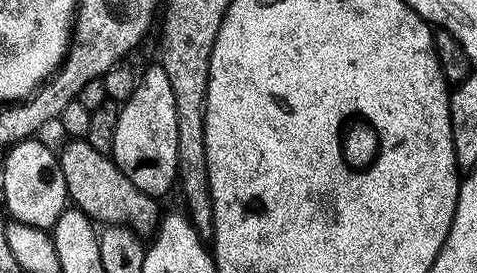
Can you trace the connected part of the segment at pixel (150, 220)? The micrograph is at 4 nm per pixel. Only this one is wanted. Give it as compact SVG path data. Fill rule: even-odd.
M69 140L59 150L63 180L67 180L69 201L88 218L105 226L130 226L136 234L149 236L159 225L158 199L140 191L121 171L112 157L96 150L89 140ZM101 221L101 222L100 222Z

